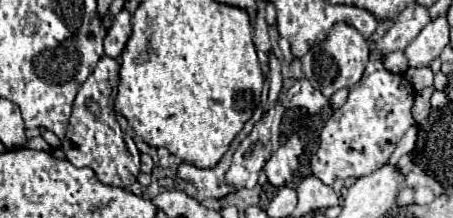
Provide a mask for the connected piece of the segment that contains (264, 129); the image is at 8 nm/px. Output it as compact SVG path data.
M277 101L275 107L269 109L269 113L265 113L259 123L255 123L255 129L251 131L251 135L247 135L247 139L243 139L239 149L235 151L225 183L233 185L235 189L241 189L241 187L251 189L257 185L259 169L279 149L279 137L281 137L279 125L281 125L283 113L285 109L281 101Z

